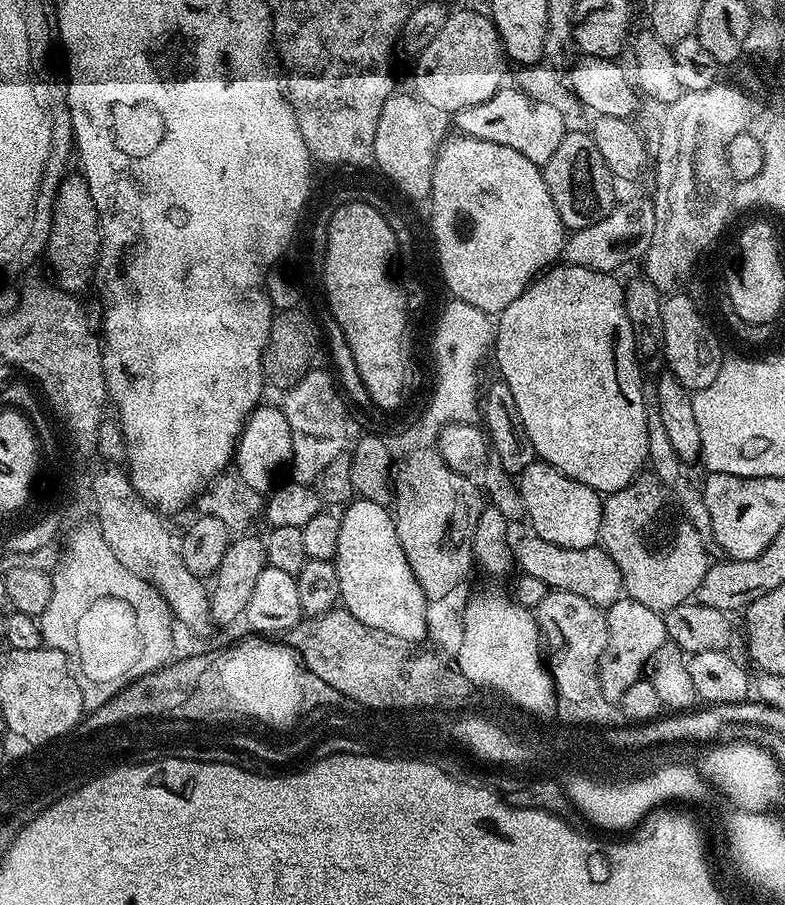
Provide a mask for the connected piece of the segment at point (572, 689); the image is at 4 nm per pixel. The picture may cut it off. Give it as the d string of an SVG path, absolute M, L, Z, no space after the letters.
M549 591L534 609L542 659L552 676L556 695L568 704L584 704L600 690L600 659L606 650L607 615L578 594Z

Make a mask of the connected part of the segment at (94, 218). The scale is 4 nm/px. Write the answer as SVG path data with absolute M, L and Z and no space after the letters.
M74 172L65 175L59 184L52 205L52 226L45 244L46 257L55 274L57 287L72 295L81 295L95 277L97 258L100 255L100 215L94 198L90 195L89 184L83 175Z

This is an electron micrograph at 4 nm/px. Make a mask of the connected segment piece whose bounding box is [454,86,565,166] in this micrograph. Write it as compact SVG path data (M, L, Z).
M504 86L494 94L494 98L478 102L478 106L466 106L455 113L455 131L486 142L498 142L498 146L510 146L510 150L518 150L518 154L530 158L530 162L543 166L550 162L554 150L558 150L558 142L562 142L564 137L562 112L549 103L535 101L514 88Z

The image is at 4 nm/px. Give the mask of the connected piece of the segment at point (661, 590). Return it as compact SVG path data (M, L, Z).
M641 474L637 476L636 479L630 481L625 488L611 493L611 495L604 500L599 543L610 554L610 558L614 558L614 566L618 566L618 570L622 574L622 582L624 583L627 599L642 602L642 606L650 606L650 610L661 614L670 611L670 609L679 604L687 604L695 597L702 578L706 578L706 570L710 563L710 557L708 552L703 548L702 539L698 536L697 530L694 530L694 526L691 525L686 514L680 509L672 492L652 474Z

